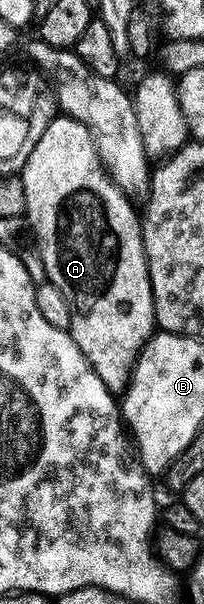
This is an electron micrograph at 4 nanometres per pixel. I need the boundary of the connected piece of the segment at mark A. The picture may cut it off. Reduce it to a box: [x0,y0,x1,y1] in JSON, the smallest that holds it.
[21,114,157,394]

